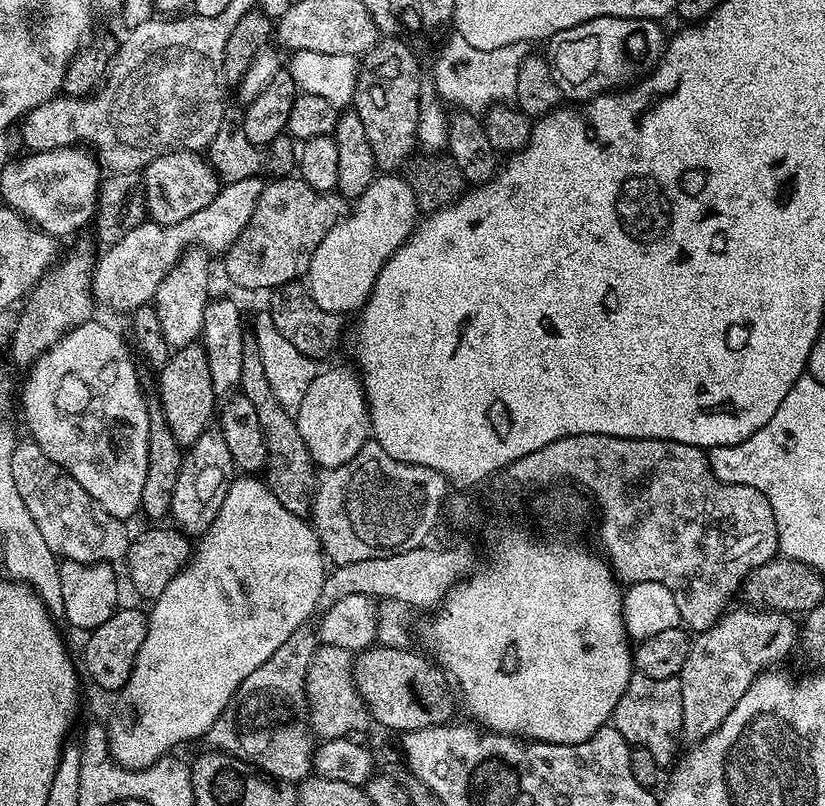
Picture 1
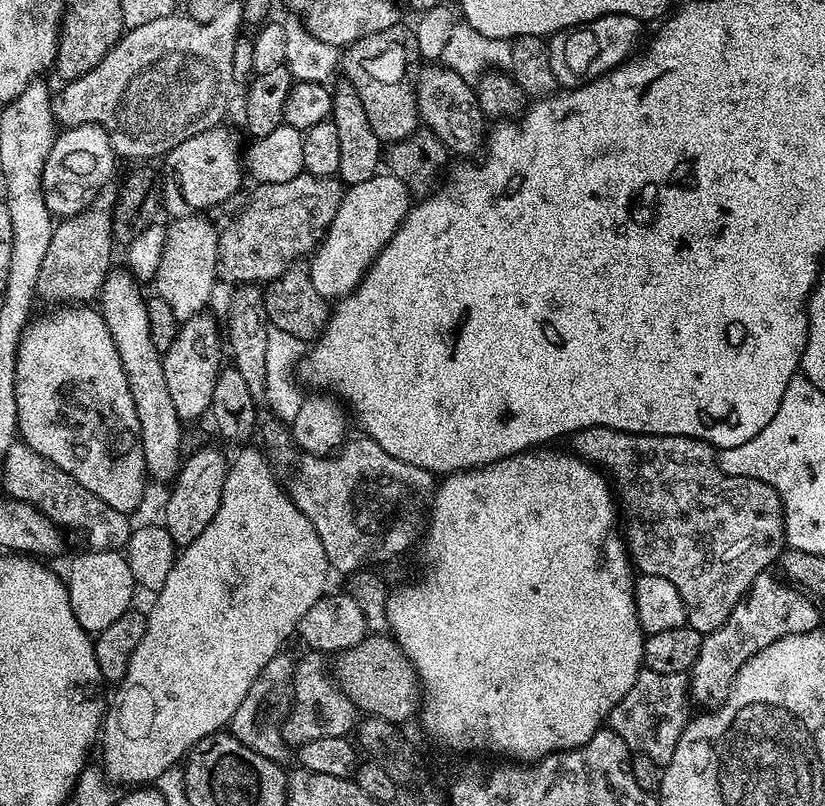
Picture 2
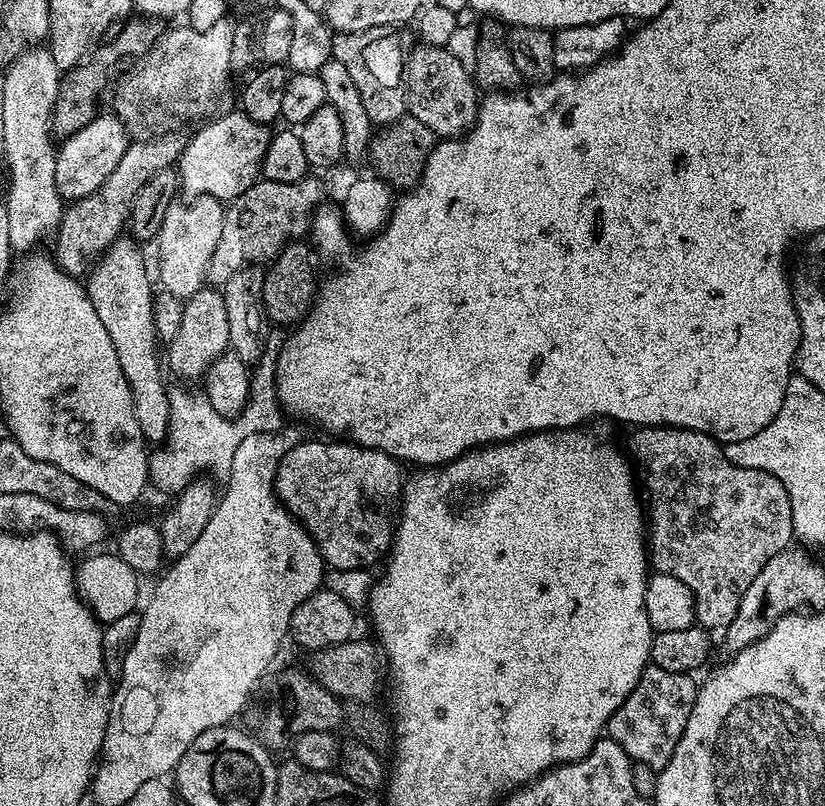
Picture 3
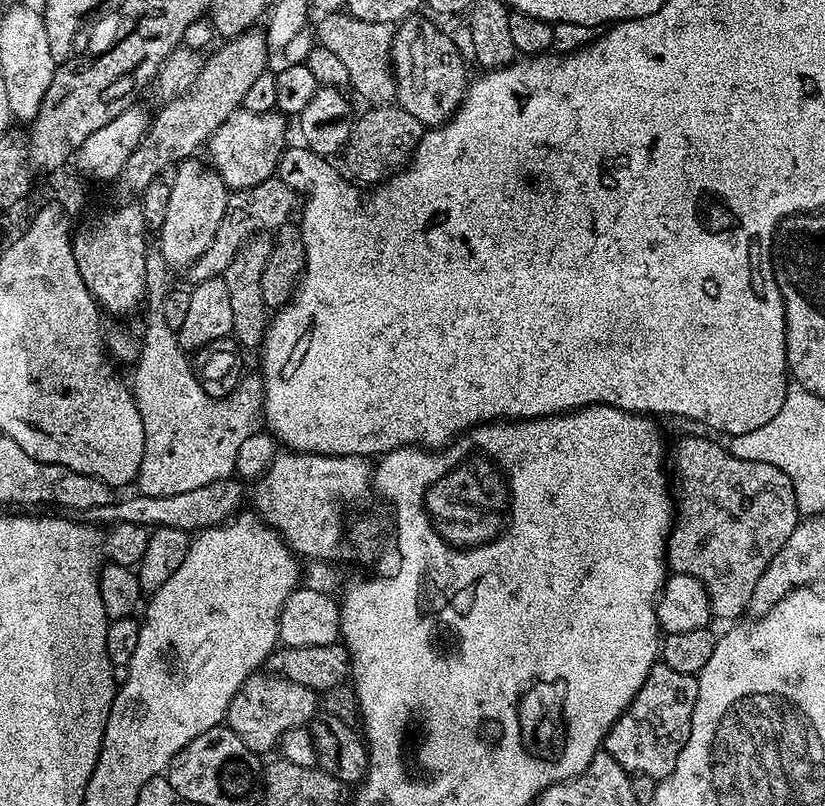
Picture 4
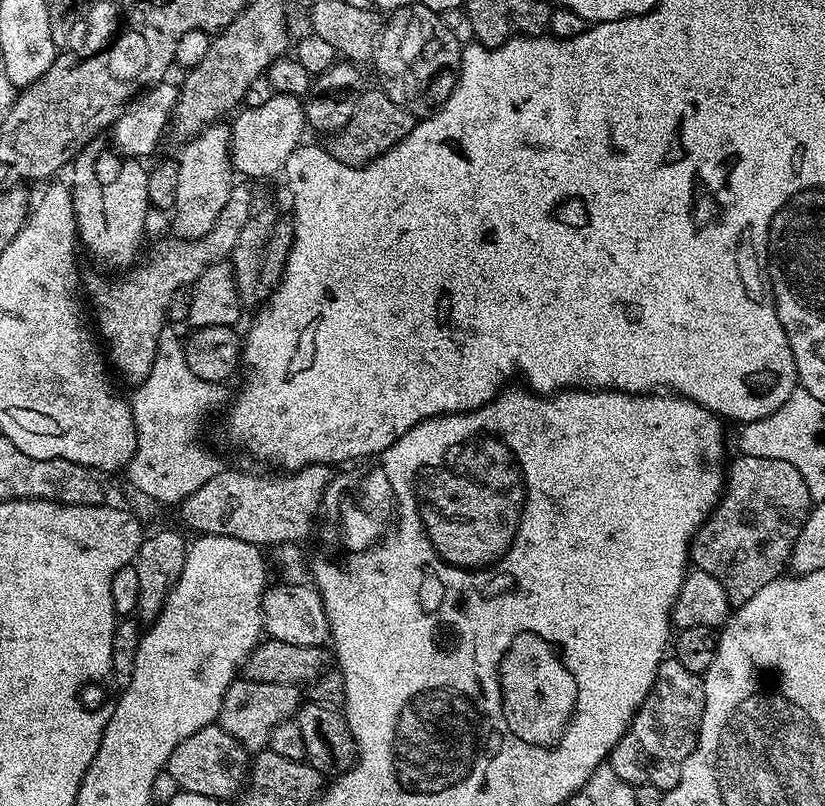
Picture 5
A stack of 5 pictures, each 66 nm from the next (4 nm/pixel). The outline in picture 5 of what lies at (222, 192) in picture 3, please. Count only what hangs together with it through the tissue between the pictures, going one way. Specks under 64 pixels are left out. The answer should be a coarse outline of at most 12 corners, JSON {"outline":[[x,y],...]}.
{"outline":[[274,94],[231,121],[232,167],[280,176],[306,132],[306,104]]}

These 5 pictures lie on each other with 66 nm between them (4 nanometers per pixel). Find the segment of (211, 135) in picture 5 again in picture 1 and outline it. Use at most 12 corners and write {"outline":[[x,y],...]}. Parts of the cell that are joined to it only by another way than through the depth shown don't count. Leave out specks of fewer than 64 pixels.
{"outline":[[187,249],[156,288],[169,349],[201,339],[209,253]]}

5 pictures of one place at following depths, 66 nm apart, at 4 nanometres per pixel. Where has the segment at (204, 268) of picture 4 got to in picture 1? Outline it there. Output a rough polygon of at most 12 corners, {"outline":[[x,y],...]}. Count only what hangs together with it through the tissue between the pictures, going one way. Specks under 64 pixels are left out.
{"outline":[[265,183],[223,253],[240,288],[303,277],[346,215],[338,191]]}

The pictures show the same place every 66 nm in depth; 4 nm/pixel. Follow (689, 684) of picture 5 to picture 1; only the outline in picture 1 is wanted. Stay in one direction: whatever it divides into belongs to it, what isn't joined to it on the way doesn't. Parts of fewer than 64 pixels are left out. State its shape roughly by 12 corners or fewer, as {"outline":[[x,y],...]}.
{"outline":[[633,674],[610,724],[661,766],[684,730],[679,679]]}

